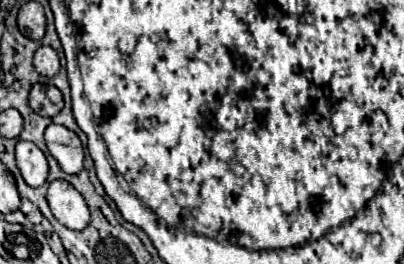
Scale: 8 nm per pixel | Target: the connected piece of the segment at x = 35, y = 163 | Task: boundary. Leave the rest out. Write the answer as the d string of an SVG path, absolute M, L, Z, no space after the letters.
M18 141L16 145L16 165L30 187L40 187L48 177L48 161L44 153L30 141Z

